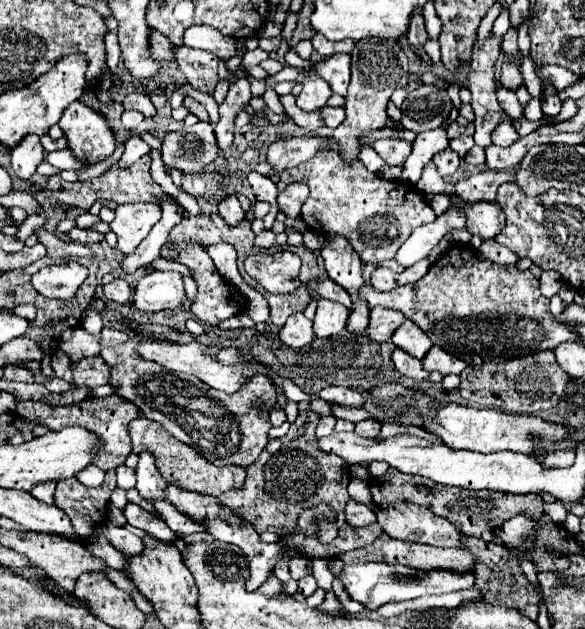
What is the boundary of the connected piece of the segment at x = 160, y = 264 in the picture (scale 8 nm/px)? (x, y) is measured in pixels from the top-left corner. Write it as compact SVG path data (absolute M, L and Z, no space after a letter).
M159 257L158 259L155 259L151 263L151 267L159 271L176 271L176 272L179 272L182 276L192 275L191 270L185 265L179 262L166 260L163 257Z

